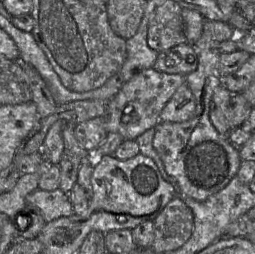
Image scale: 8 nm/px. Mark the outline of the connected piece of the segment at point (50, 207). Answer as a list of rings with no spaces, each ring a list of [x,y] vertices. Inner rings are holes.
[[[36,189],[26,196],[26,200],[27,204],[33,205],[41,211],[46,223],[54,221],[60,217],[74,215],[68,194],[60,189],[52,191]]]

